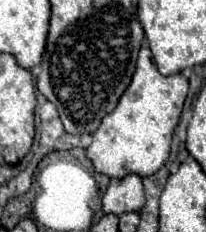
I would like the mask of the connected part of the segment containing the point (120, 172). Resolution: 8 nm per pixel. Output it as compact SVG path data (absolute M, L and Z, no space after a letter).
M142 47L132 83L120 97L116 109L104 117L100 129L94 133L92 145L86 149L86 157L92 161L94 169L110 179L124 179L130 173L140 177L154 175L170 155L172 135L178 125L186 93L188 79L182 73L170 77L160 75L152 63L150 49Z

